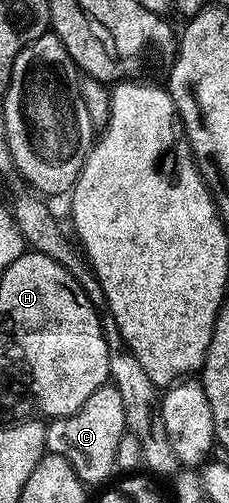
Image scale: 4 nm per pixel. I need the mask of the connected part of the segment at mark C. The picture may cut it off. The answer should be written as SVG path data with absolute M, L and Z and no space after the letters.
M112 383L101 386L73 415L56 417L47 425L45 443L46 452L61 455L73 467L73 471L84 486L102 486L111 473L116 472L115 459L117 443L121 443L121 435L125 432L125 407L121 407L121 391Z

